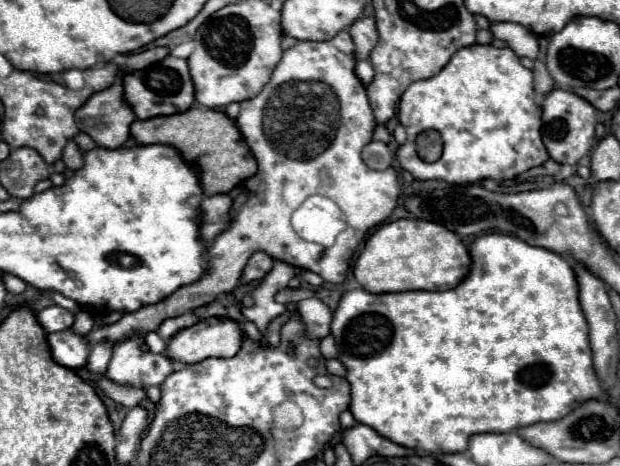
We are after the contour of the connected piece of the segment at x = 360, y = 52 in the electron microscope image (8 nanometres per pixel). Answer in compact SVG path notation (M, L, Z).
M362 17L348 29L348 33L354 39L354 57L356 57L356 61L368 59L370 51L374 49L376 41L378 41L376 21L372 17Z

